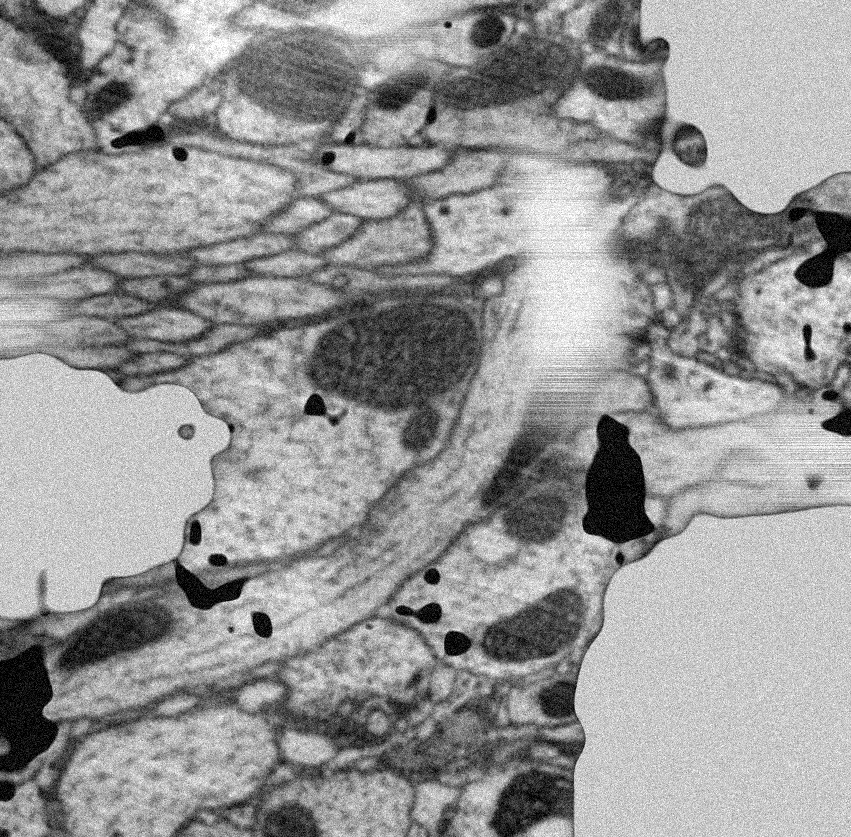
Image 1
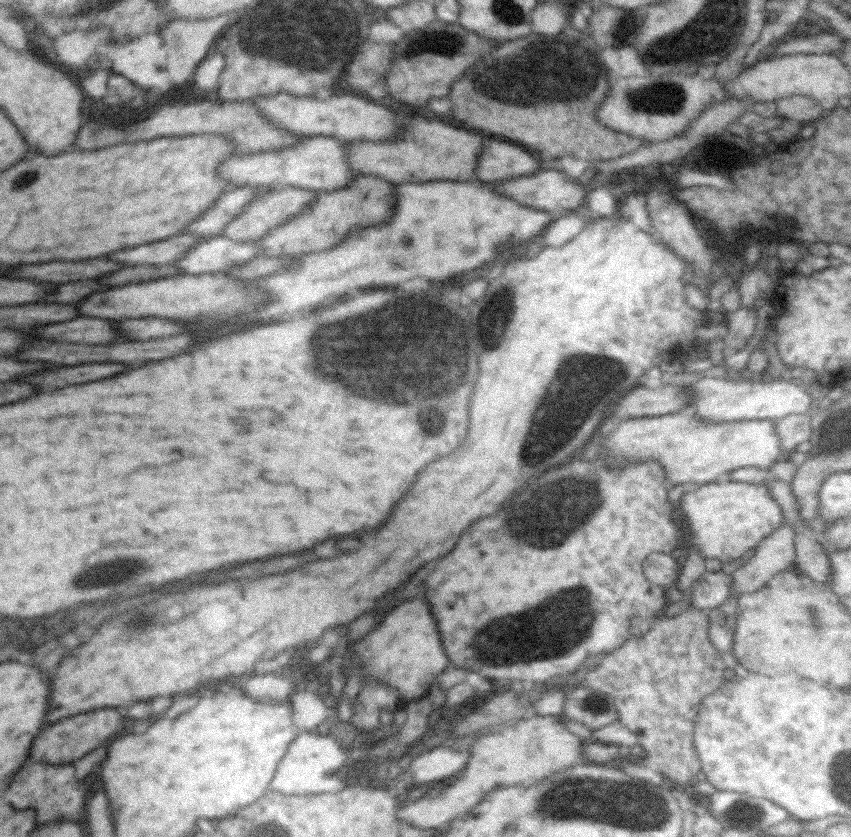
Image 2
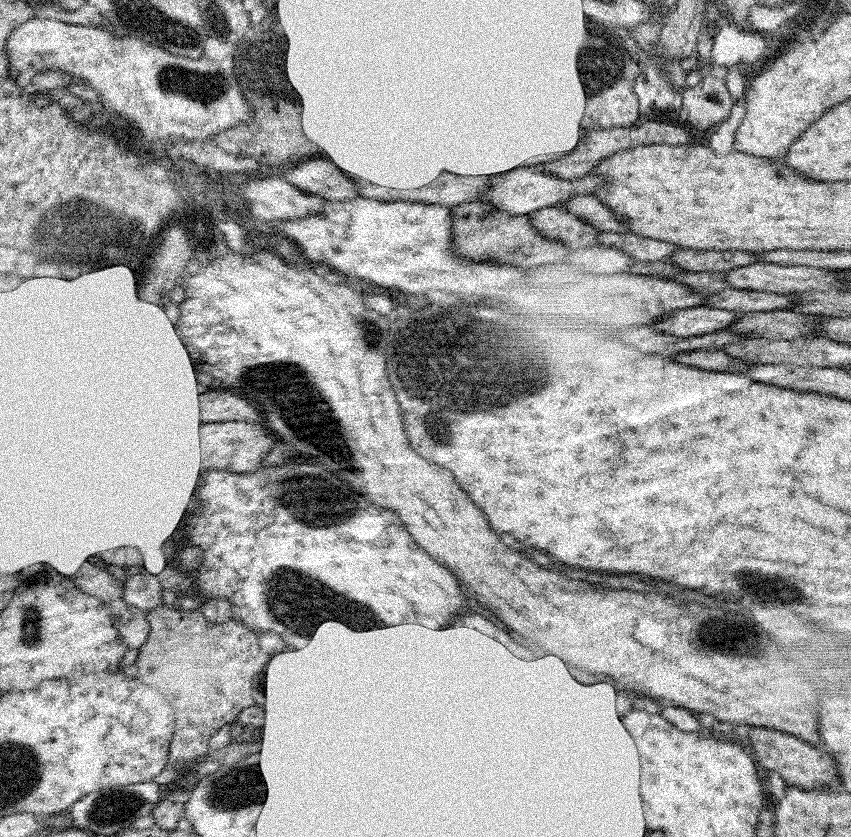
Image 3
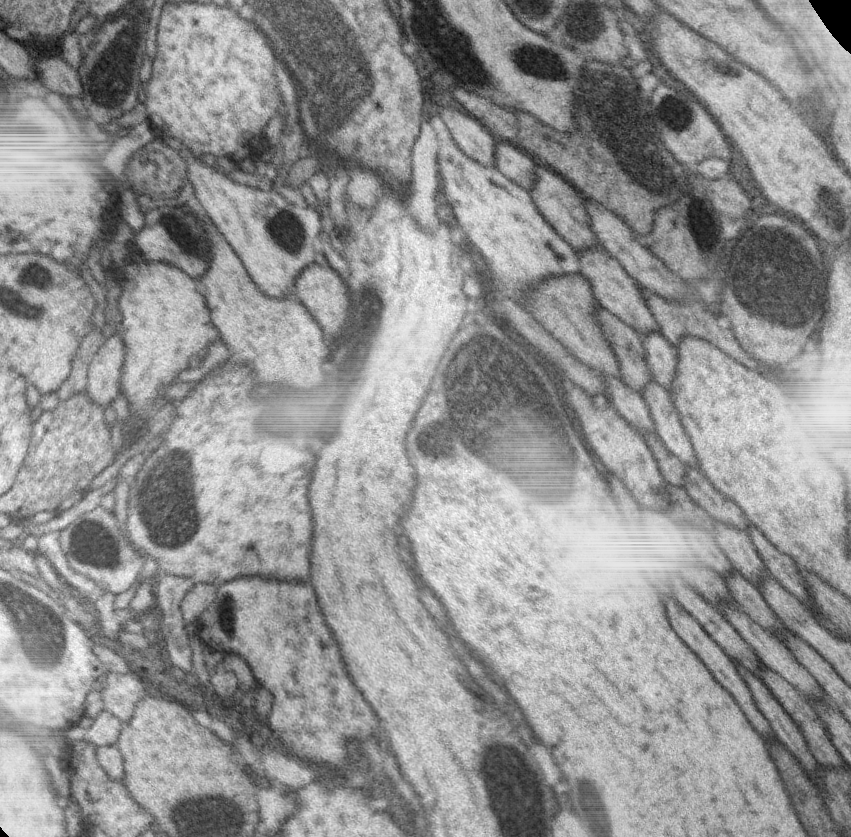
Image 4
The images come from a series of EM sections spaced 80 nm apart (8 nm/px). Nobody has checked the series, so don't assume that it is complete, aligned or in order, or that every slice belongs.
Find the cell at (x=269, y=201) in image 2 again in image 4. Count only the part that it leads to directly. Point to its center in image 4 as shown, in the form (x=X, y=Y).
(x=626, y=343)

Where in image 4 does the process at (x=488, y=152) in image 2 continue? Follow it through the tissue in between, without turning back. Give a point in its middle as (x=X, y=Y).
(x=516, y=165)

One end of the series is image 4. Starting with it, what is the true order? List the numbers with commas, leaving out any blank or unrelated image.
4, 1, 3, 2

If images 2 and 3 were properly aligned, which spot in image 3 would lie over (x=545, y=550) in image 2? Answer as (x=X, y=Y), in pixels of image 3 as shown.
(x=315, y=528)

